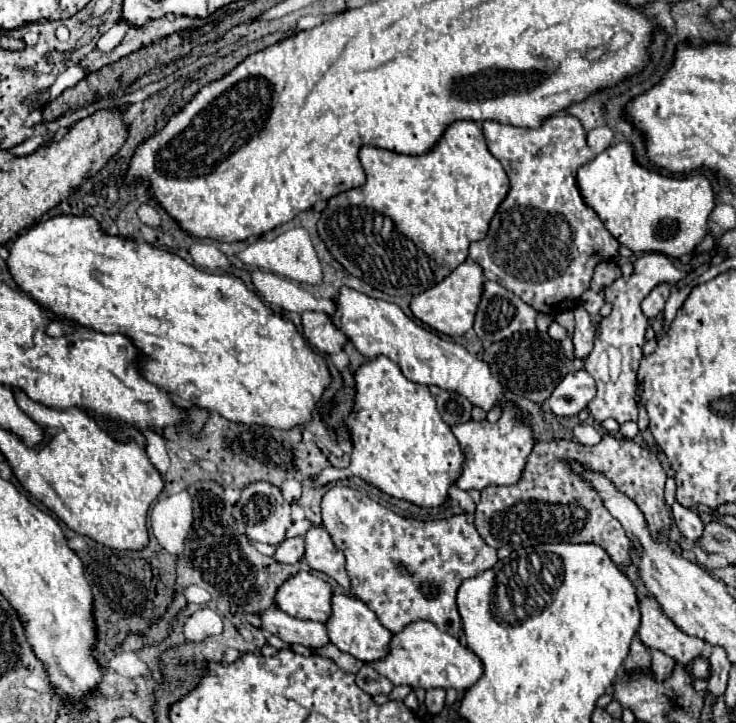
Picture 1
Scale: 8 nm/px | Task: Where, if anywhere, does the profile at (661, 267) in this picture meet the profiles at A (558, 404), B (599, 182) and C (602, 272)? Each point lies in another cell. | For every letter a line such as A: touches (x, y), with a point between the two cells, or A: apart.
A: touches (594, 382)
B: touches (655, 252)
C: touches (612, 283)

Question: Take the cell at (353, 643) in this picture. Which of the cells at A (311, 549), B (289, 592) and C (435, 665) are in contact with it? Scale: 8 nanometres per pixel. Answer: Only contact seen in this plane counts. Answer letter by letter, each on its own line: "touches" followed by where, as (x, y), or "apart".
A: touches (347, 596)
B: touches (331, 608)
C: touches (388, 651)

